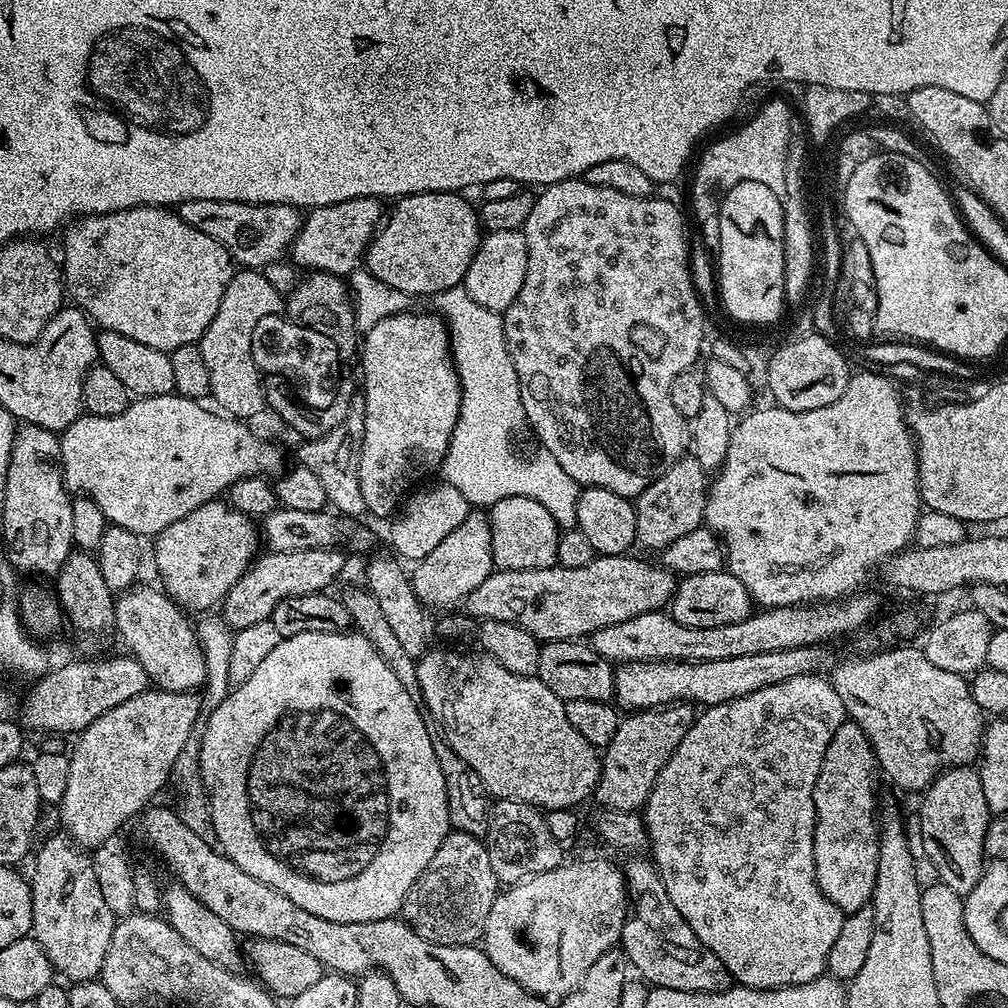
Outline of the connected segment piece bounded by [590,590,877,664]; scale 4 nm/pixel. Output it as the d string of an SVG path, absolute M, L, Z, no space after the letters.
M868 590L831 602L760 610L747 616L742 622L734 622L730 626L682 626L667 611L661 610L638 614L638 618L626 618L626 622L618 622L614 626L606 626L593 632L590 645L605 659L626 664L643 660L722 662L726 658L738 658L738 654L762 654L766 650L790 650L794 646L832 642L828 640L834 639L835 636L848 636L851 632L859 633L867 629L877 615L875 612L876 600Z

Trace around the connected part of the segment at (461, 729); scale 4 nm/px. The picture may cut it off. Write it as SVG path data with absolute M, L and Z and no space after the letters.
M433 647L416 662L418 686L422 690L427 715L440 725L442 738L482 778L489 797L496 800L520 800L534 808L571 808L591 797L600 780L601 753L566 718L564 701L544 685L537 675L519 676L489 652L447 652Z

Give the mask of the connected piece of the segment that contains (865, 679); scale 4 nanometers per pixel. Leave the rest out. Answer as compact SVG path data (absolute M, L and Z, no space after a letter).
M893 646L841 664L839 661L831 669L830 679L838 698L842 698L847 719L857 724L872 743L879 771L898 787L920 794L940 775L942 766L968 766L981 755L986 714L974 700L972 685L965 677L934 666L919 647L908 647L912 646Z

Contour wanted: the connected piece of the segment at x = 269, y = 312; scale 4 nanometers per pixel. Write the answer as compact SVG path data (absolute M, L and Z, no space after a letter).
M260 270L233 271L230 282L224 288L218 314L214 314L214 322L206 326L202 338L198 341L202 350L202 359L206 362L206 370L210 370L210 396L213 401L216 399L215 407L241 422L251 421L251 416L258 415L266 408L264 381L252 357L254 326L258 326L258 318L275 316L282 308L282 292L280 296L279 290L264 275L265 273Z

